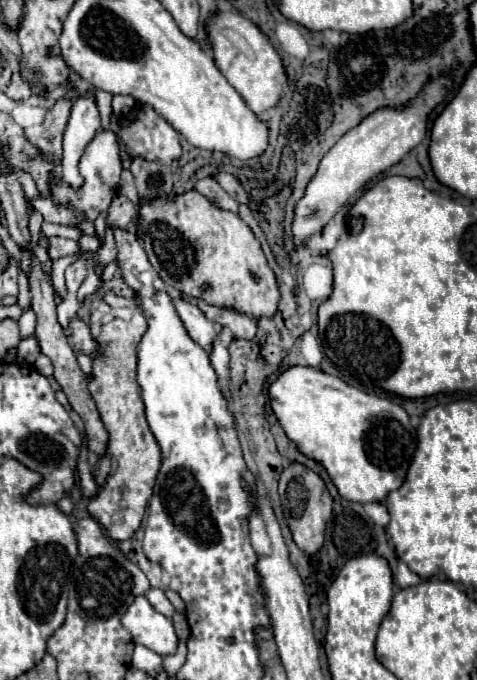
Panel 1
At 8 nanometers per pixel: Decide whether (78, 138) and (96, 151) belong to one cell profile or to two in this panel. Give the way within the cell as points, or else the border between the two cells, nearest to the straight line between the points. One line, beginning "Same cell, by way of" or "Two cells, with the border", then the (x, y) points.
Two cells, with the border (74, 191), (80, 190), (84, 184), (84, 176), (79, 170), (80, 159), (88, 143), (92, 141), (94, 135), (101, 128)

